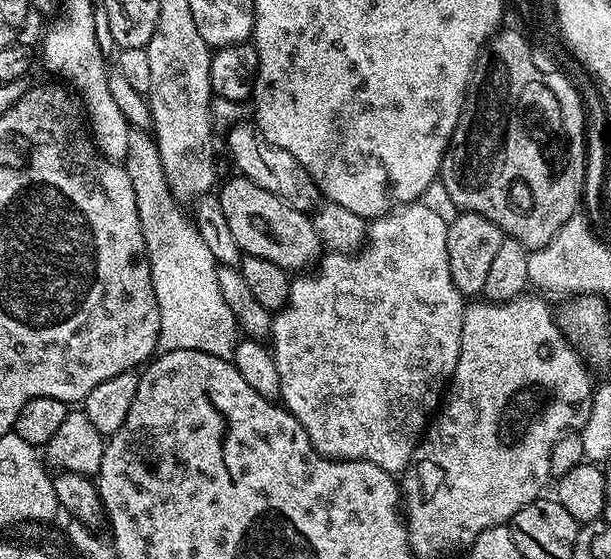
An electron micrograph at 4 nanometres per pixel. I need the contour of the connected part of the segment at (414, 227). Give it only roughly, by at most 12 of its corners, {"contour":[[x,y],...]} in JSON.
{"contour":[[422,201],[291,281],[280,402],[323,458],[405,471],[464,295]]}

